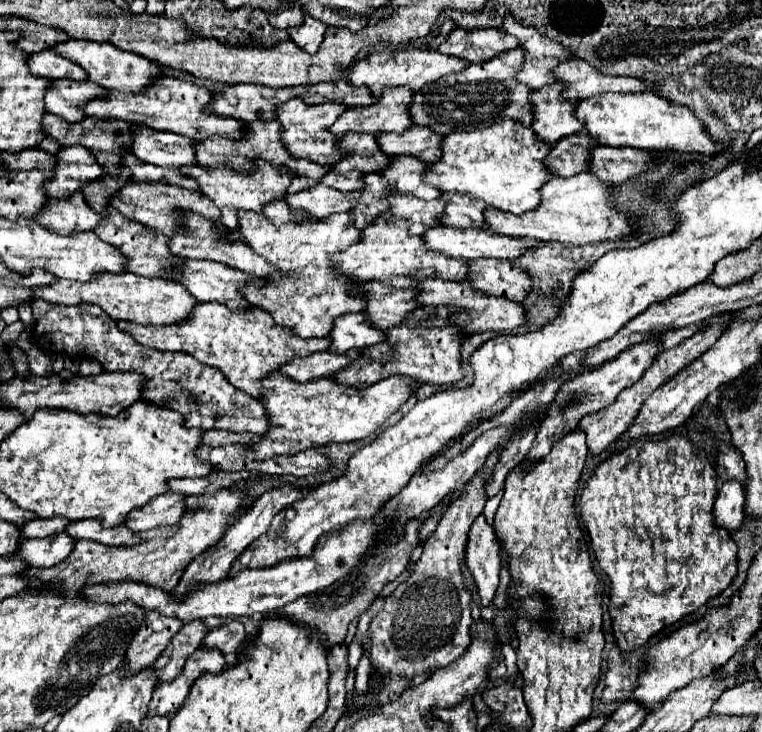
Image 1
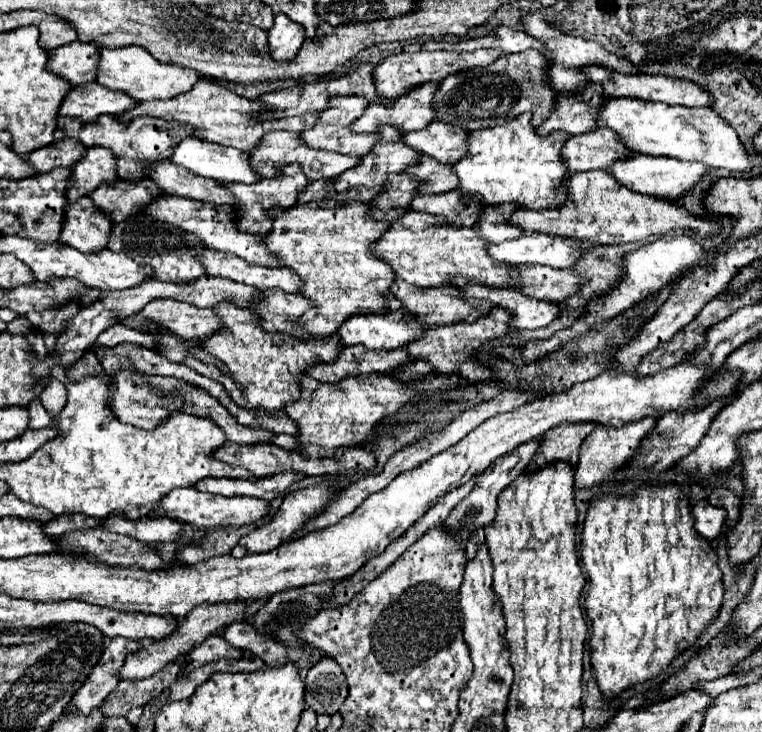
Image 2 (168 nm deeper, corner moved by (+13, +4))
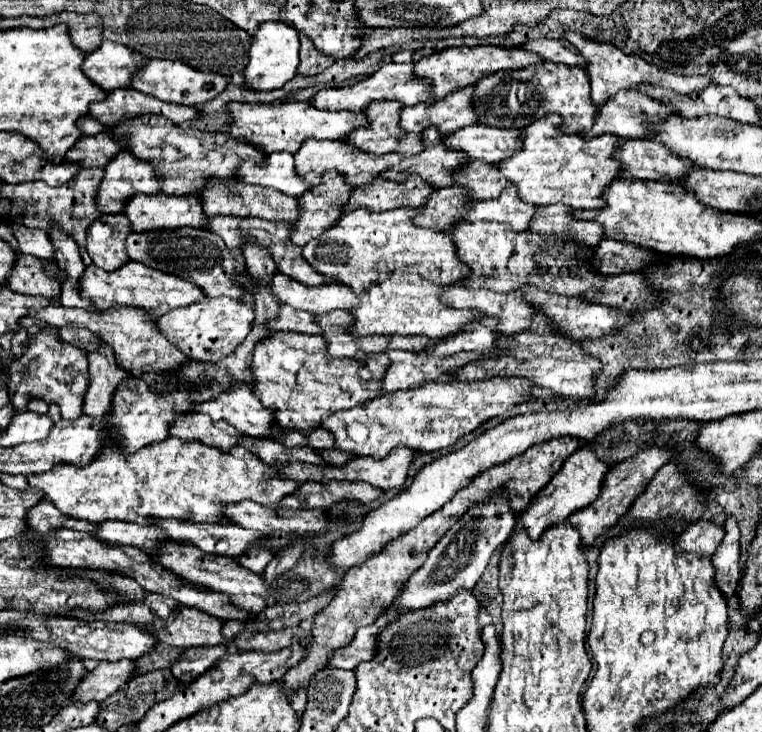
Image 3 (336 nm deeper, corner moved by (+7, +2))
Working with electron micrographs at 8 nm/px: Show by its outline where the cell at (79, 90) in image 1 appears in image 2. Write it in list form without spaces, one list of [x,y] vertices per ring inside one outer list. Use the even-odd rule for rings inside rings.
[[[97,82],[85,84],[85,86],[75,86],[67,98],[63,100],[59,114],[61,116],[71,116],[79,120],[97,120],[97,116],[103,114],[121,114],[127,112],[129,108],[135,108],[137,100],[133,100],[129,94],[121,90],[109,90]]]

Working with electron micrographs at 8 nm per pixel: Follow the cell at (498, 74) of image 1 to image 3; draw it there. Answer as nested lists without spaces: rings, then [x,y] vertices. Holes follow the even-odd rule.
[[[541,62],[535,66],[527,66],[525,70],[505,70],[481,78],[475,84],[473,108],[481,124],[507,130],[519,130],[535,122],[535,118],[543,118],[551,112],[557,112],[563,120],[561,132],[591,130],[591,122],[597,110],[589,96],[589,78],[585,70],[555,62]]]

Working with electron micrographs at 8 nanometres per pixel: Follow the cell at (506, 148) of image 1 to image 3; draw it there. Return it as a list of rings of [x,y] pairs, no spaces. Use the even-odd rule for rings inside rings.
[[[547,114],[521,130],[523,148],[513,156],[495,164],[501,174],[517,186],[517,194],[527,204],[567,204],[575,206],[603,206],[603,188],[619,178],[619,162],[613,158],[617,146],[615,136],[589,136],[589,134],[563,134],[555,130],[561,122],[557,114]]]

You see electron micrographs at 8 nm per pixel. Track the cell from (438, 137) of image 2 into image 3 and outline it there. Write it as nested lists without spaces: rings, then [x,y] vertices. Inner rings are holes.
[[[469,124],[445,136],[443,144],[449,150],[461,152],[471,160],[499,162],[499,158],[507,158],[507,154],[515,150],[517,132],[519,130],[503,130],[503,128],[483,126],[483,124]]]

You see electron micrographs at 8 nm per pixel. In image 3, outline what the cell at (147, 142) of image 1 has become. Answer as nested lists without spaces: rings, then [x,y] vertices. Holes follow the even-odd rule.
[[[287,152],[267,154],[261,164],[255,164],[251,160],[239,162],[237,178],[247,184],[275,188],[287,196],[299,196],[303,194],[303,190],[309,190],[309,184],[305,184],[295,174],[293,154]]]

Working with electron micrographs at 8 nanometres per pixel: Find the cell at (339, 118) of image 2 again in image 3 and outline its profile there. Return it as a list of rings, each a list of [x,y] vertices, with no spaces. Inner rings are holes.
[[[371,102],[363,114],[367,116],[367,126],[355,128],[343,138],[343,144],[349,144],[357,150],[363,150],[371,156],[383,156],[395,152],[399,156],[411,156],[421,150],[417,134],[403,134],[397,126],[399,122],[399,102]]]

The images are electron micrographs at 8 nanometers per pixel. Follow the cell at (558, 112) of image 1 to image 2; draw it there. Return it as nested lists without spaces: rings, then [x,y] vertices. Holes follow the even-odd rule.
[[[589,84],[585,94],[561,94],[551,118],[537,128],[537,134],[549,136],[555,130],[567,134],[593,132],[597,128],[597,108],[601,106],[601,100],[605,100],[605,96],[597,84]]]

